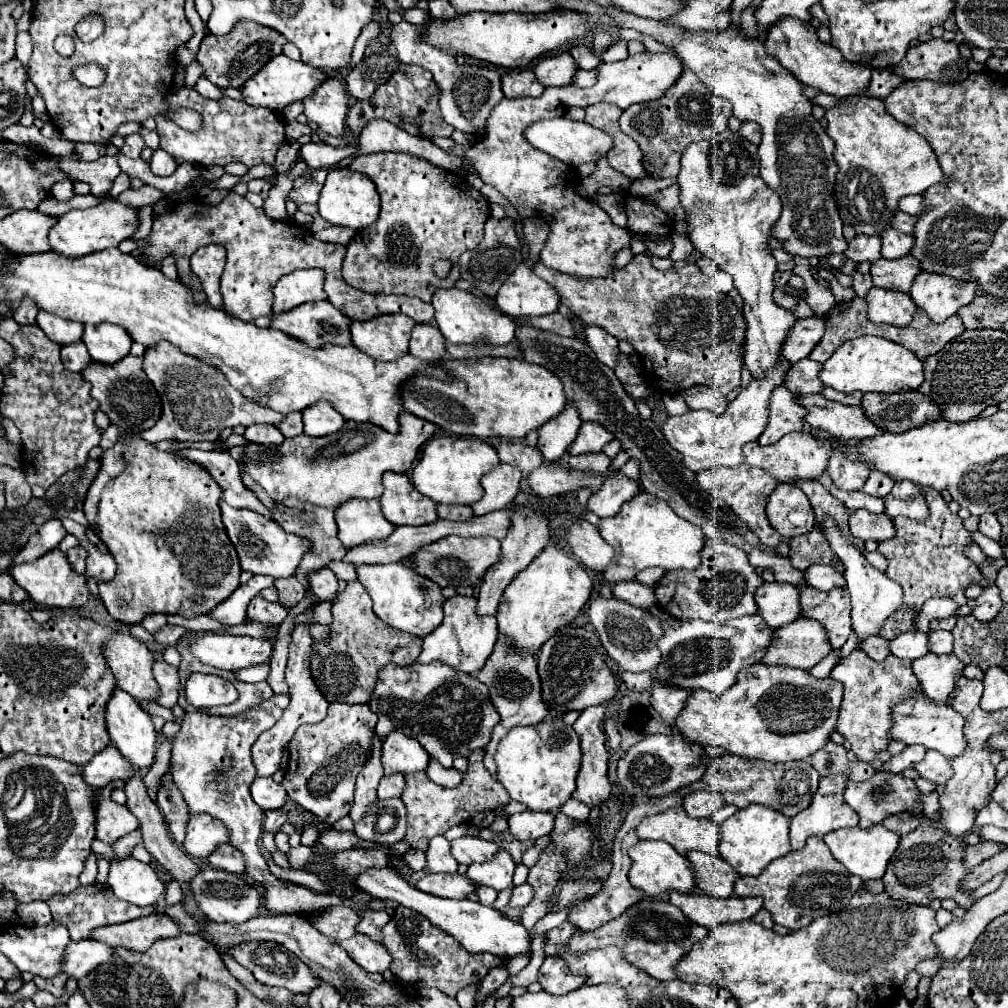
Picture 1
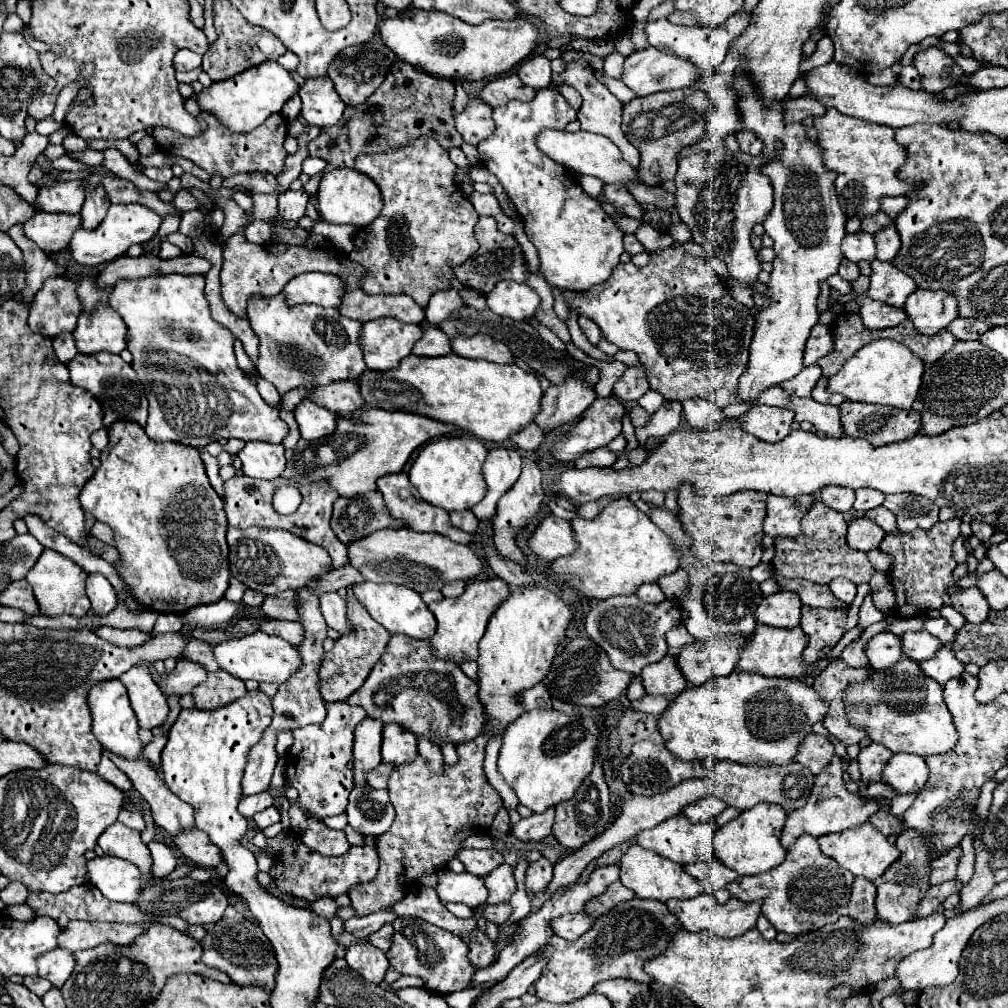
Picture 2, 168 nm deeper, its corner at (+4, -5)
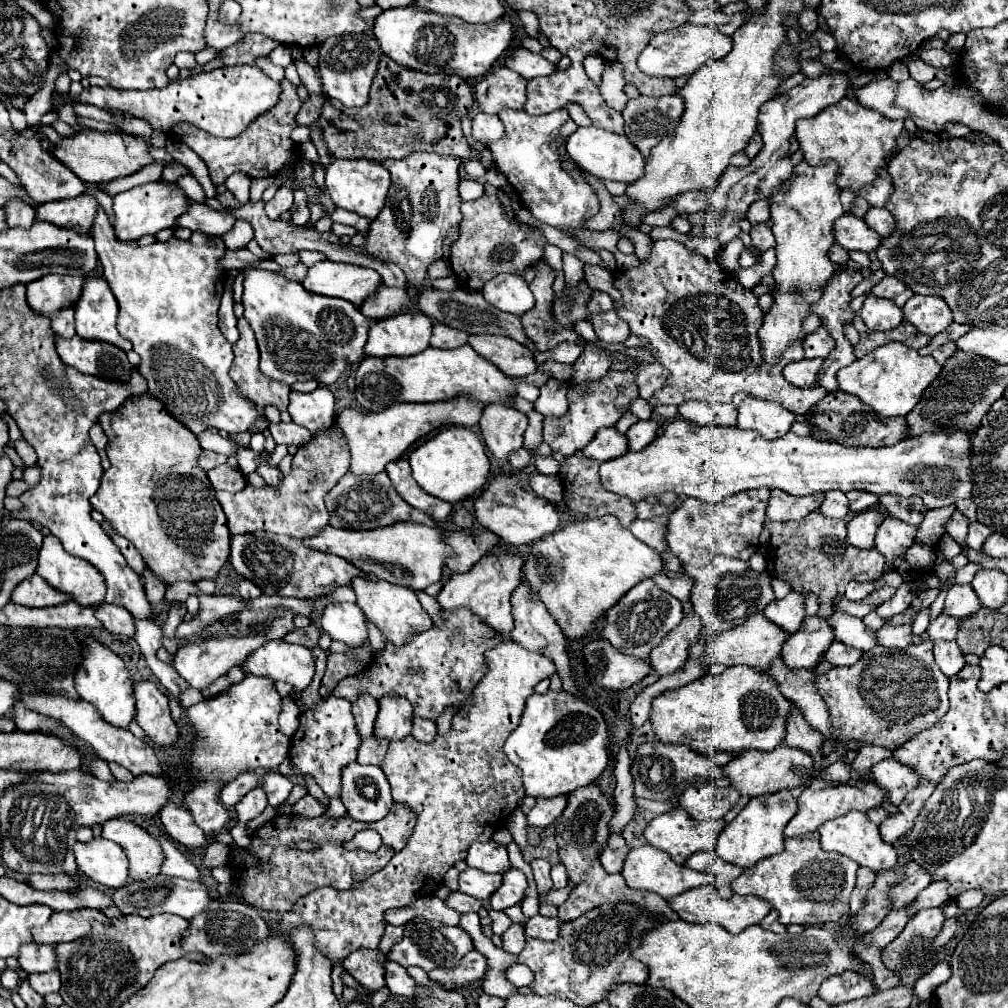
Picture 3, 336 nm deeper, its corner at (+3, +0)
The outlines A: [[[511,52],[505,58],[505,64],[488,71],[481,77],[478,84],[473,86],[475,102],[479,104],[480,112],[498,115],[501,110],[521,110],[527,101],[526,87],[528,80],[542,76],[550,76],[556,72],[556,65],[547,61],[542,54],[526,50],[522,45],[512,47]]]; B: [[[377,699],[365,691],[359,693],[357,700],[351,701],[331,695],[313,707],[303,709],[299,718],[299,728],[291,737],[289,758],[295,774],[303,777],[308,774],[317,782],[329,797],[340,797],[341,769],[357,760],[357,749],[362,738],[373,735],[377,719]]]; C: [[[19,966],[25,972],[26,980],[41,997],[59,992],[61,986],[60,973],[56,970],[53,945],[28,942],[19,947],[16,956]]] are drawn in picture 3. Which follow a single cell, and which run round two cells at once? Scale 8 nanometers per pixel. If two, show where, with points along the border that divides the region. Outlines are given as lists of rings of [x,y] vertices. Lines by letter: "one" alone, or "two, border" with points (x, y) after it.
A: two, border (503, 65), (516, 71), (527, 81)
B: two, border (352, 703), (352, 716), (361, 738)
C: two, border (55, 969), (31, 972), (27, 975)

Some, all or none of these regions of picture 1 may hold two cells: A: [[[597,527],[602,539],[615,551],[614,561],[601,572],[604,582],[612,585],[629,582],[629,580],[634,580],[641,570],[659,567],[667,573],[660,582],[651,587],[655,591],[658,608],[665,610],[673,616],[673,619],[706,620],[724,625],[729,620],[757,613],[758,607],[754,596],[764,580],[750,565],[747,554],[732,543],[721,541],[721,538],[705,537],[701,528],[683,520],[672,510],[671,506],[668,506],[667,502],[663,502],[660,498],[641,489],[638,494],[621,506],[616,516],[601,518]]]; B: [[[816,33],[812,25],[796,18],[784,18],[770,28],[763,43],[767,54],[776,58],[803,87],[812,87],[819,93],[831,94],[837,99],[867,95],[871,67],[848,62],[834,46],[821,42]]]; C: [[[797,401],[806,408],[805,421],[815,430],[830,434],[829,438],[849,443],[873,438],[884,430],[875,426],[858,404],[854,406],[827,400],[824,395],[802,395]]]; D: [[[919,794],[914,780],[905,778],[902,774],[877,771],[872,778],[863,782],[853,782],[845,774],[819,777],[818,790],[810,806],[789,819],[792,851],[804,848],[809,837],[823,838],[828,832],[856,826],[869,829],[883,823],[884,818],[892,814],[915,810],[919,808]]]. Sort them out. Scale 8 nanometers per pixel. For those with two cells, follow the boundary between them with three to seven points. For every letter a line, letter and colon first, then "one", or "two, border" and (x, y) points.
A: two, border (705, 537), (700, 552), (700, 562), (695, 568), (680, 568), (667, 571)
B: one
C: one
D: two, border (848, 778), (843, 791), (843, 799), (857, 815), (859, 825)

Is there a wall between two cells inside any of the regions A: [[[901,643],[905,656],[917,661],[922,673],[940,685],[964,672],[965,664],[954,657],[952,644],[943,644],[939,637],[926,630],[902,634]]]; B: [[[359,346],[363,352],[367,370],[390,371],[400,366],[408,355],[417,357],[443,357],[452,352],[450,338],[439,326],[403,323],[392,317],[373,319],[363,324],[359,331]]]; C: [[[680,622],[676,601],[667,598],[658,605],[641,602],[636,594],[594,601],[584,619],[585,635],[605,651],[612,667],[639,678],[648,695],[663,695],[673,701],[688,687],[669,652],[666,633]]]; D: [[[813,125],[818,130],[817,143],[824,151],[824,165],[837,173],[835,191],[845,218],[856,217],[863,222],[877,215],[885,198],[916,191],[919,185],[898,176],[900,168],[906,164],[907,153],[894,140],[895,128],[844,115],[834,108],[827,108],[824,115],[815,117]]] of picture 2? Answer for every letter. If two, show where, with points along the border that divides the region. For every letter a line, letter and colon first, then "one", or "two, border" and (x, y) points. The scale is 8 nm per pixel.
A: two, border (943, 644), (931, 657), (918, 662)
B: two, border (423, 327), (419, 338), (411, 346), (411, 353)
C: two, border (669, 653), (658, 662), (648, 664), (639, 674), (640, 678)
D: one

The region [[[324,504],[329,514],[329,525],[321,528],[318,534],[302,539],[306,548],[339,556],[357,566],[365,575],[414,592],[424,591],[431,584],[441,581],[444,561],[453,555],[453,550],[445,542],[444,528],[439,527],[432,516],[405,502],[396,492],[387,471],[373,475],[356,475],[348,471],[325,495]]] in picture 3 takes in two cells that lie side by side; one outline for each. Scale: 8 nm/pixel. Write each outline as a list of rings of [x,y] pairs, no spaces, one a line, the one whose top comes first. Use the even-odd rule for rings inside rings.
[[[348,471],[337,485],[325,495],[325,509],[329,514],[329,525],[346,530],[376,530],[400,522],[413,522],[438,528],[439,525],[426,512],[414,509],[396,492],[387,471],[378,474],[352,474]]]
[[[400,522],[376,530],[346,530],[324,526],[318,534],[302,539],[313,551],[334,554],[357,566],[365,575],[386,580],[418,592],[441,581],[444,561],[453,550],[445,542],[444,528],[429,527],[413,522]]]

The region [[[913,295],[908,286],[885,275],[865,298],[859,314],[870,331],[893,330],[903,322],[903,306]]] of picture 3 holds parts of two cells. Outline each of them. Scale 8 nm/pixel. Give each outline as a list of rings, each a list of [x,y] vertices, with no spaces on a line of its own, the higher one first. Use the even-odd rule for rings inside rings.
[[[885,275],[875,287],[872,288],[870,294],[873,294],[879,298],[884,298],[894,302],[894,306],[898,306],[903,309],[903,306],[913,297],[914,292],[901,281],[897,281],[896,278],[888,277]]]
[[[869,294],[859,312],[864,324],[870,331],[887,332],[903,322],[902,308],[894,302]]]

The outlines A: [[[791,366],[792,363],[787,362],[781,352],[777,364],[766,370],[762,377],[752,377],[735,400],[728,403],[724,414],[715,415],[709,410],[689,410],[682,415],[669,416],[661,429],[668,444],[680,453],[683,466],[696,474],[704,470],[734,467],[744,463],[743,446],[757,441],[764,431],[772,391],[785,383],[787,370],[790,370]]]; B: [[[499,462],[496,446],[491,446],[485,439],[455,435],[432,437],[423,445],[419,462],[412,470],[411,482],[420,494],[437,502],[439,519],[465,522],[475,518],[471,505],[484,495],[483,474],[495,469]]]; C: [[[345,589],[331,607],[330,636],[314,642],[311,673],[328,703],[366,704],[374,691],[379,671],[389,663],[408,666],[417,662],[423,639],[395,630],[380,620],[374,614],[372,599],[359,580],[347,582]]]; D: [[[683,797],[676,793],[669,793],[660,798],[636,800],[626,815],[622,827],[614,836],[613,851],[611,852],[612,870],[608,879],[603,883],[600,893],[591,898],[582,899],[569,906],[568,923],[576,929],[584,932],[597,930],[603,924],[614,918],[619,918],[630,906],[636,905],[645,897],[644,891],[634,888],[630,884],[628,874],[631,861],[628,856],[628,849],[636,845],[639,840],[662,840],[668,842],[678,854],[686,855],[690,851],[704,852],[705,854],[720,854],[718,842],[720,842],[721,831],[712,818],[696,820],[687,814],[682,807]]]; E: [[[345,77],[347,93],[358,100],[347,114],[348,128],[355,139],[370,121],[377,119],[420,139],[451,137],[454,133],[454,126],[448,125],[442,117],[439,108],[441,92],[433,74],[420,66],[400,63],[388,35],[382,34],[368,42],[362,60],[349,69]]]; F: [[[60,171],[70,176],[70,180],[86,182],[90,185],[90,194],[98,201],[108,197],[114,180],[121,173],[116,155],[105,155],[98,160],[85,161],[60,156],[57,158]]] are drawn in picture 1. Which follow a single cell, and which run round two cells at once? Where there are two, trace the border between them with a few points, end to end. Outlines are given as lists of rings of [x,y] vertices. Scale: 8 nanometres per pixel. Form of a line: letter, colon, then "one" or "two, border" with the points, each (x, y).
A: one
B: two, border (437, 503), (454, 503), (470, 505)
C: one
D: two, border (681, 805), (673, 805), (652, 815), (647, 815), (636, 827), (635, 831), (639, 839)
E: two, border (401, 63), (391, 76), (369, 97), (358, 101)
F: one

